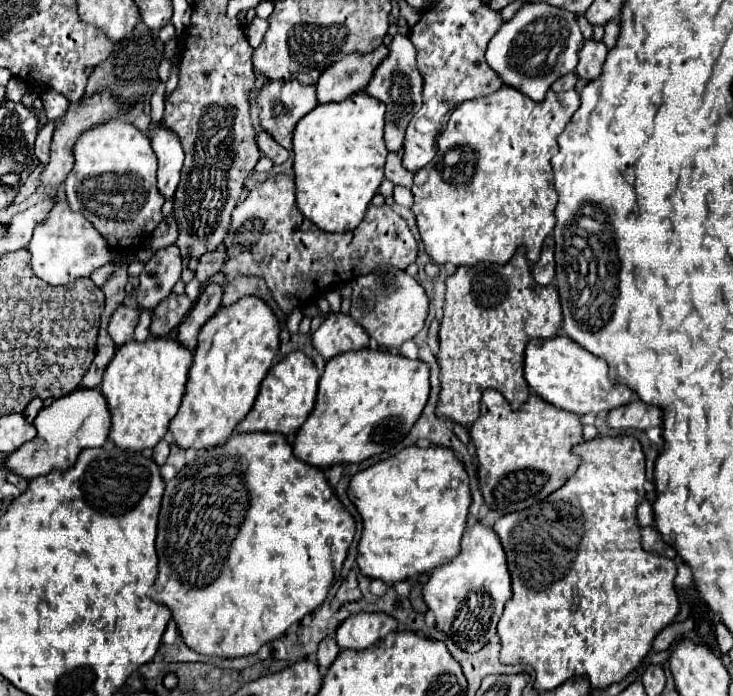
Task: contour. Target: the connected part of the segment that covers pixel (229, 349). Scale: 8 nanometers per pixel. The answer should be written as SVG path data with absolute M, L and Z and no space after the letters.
M255 294L243 296L231 306L221 306L213 318L205 322L199 330L199 344L181 408L169 426L173 442L179 448L193 446L201 450L217 446L233 434L235 426L251 410L261 380L279 354L279 332L281 326L271 306Z

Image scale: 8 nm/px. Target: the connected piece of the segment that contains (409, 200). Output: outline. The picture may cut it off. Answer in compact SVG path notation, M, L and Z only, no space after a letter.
M395 186L395 192L393 192L393 198L399 206L405 206L405 208L411 208L413 206L413 192L409 188L403 188L403 186Z

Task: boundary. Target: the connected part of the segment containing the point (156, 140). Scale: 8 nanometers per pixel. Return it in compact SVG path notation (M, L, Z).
M163 122L151 124L149 134L151 134L151 148L159 160L159 170L157 170L159 192L165 198L171 198L179 184L179 174L183 166L181 142L177 134L173 134L173 130L165 130Z

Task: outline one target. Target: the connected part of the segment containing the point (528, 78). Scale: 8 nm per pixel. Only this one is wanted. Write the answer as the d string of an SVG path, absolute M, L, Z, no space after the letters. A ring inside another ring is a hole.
M529 2L489 40L487 62L505 84L541 102L559 76L575 72L581 44L583 34L575 22L575 14L557 6L545 6L545 2Z

